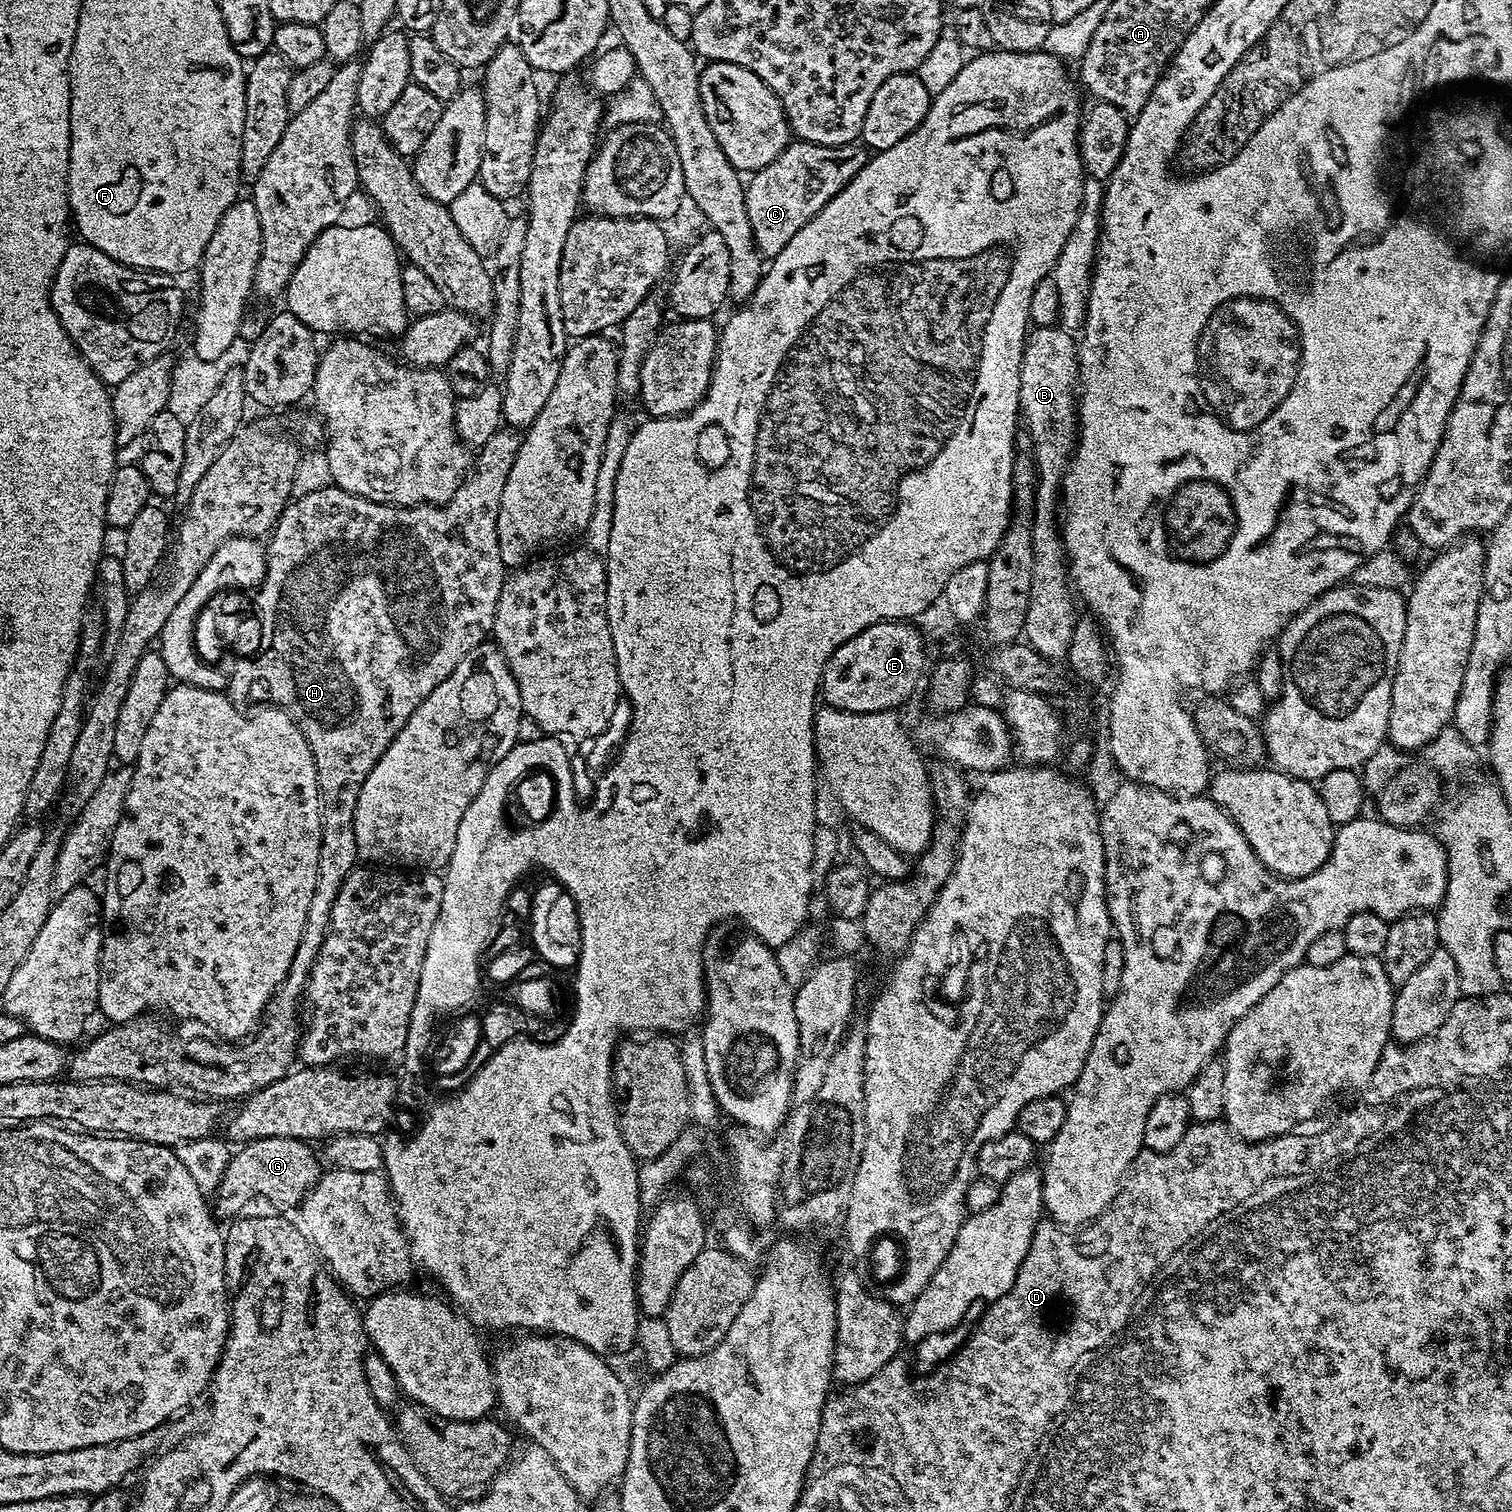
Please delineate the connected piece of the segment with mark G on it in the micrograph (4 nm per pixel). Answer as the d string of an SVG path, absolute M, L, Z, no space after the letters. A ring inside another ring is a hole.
M262 1138L247 1141L232 1153L230 1166L214 1193L214 1212L217 1217L236 1218L245 1211L244 1207L255 1196L261 1196L273 1204L273 1209L295 1209L304 1196L310 1191L322 1175L321 1157L316 1157L313 1145L306 1140L294 1138ZM241 1211L241 1212L240 1212Z

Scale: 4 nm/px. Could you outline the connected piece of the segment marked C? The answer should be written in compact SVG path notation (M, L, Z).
M793 139L774 162L753 173L745 187L744 205L757 249L765 257L777 256L798 230L861 172L869 159L869 153L859 143L822 146Z

